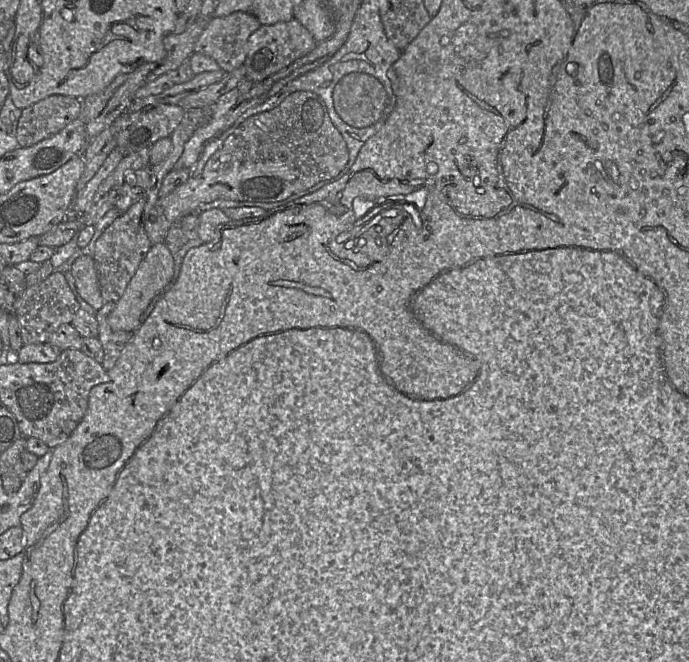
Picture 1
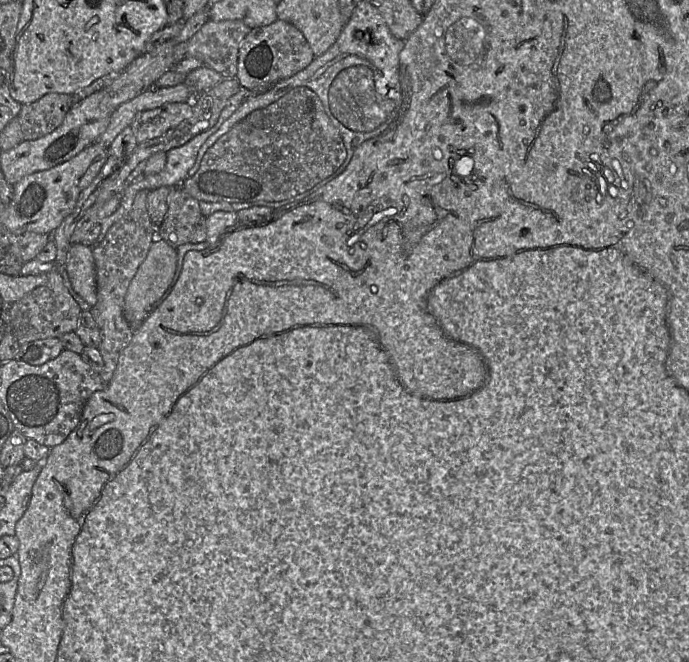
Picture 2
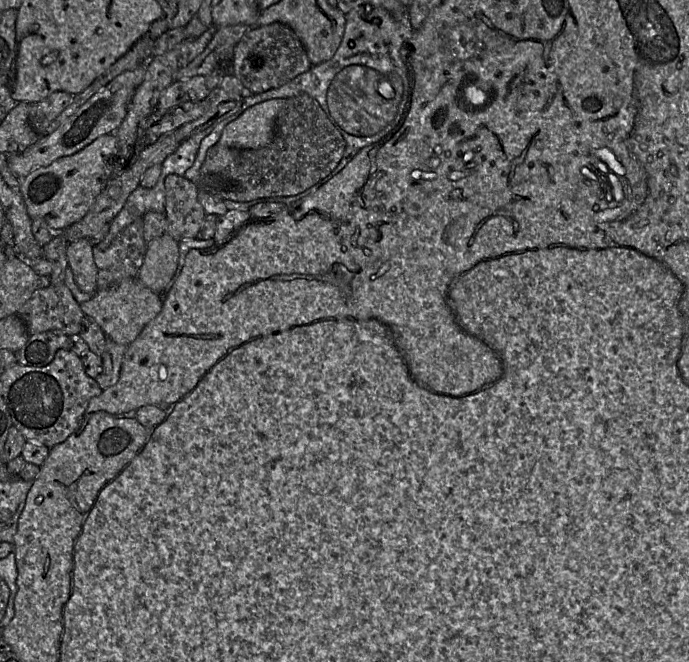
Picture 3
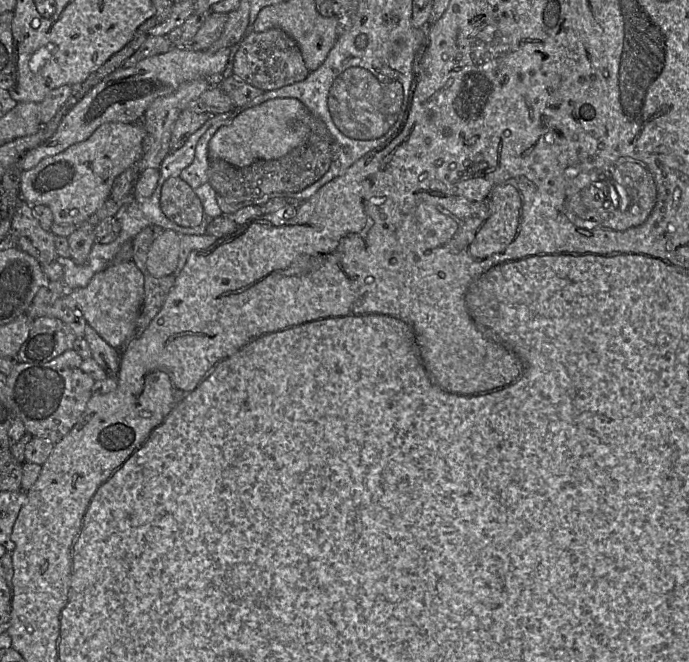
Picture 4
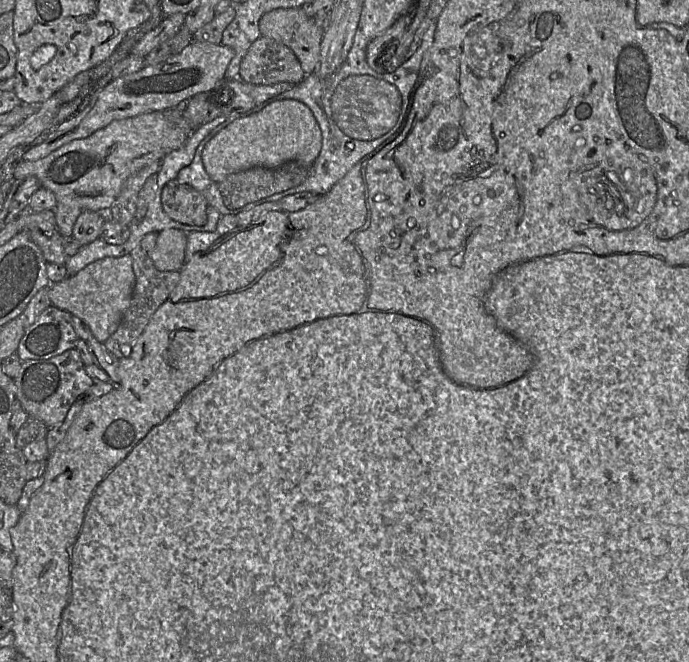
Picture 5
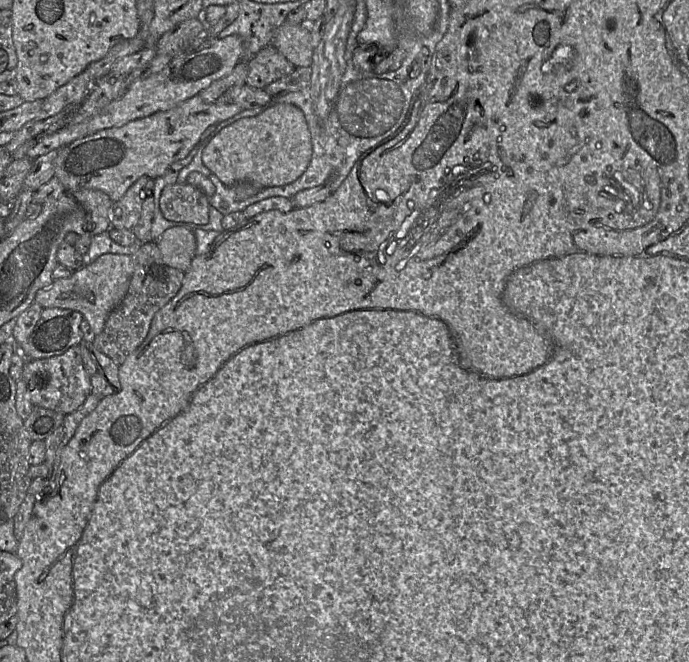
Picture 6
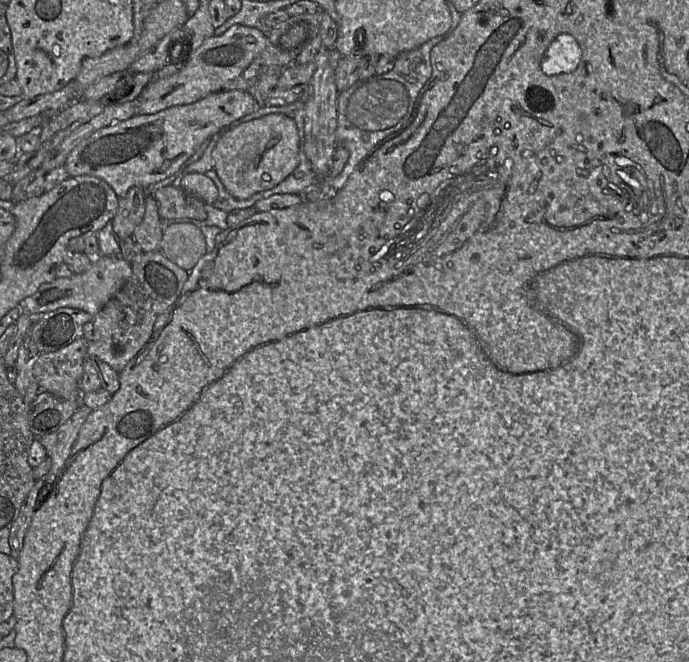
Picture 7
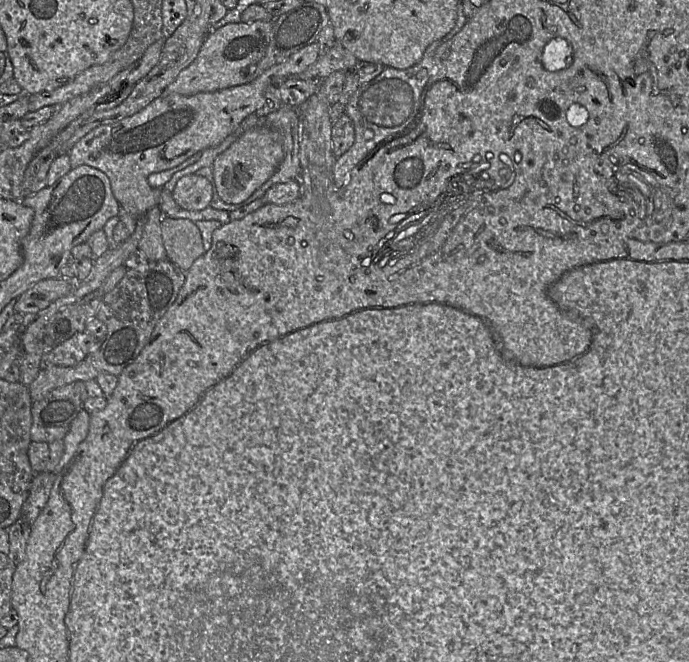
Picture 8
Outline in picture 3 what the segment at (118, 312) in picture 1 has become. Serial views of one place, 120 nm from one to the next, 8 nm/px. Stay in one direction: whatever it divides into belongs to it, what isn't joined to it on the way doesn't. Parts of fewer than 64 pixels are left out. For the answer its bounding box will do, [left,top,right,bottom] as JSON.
[137,233,179,295]

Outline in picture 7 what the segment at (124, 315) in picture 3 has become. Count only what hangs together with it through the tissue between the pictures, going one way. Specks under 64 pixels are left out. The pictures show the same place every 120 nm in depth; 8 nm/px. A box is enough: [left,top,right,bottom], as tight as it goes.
[21,256,132,317]

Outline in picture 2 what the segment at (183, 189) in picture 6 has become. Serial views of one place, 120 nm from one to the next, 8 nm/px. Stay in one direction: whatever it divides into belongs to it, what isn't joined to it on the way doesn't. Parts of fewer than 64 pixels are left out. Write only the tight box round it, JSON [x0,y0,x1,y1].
[156,186,201,248]

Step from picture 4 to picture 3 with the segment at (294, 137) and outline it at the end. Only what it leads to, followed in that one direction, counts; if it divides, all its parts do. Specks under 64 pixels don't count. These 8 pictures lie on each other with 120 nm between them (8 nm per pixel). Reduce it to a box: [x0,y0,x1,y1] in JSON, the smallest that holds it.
[217,99,285,149]

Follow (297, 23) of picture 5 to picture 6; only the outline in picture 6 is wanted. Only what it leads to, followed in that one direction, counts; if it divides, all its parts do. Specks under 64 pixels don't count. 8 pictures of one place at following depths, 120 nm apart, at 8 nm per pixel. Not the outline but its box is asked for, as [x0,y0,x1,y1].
[273,23,313,67]

